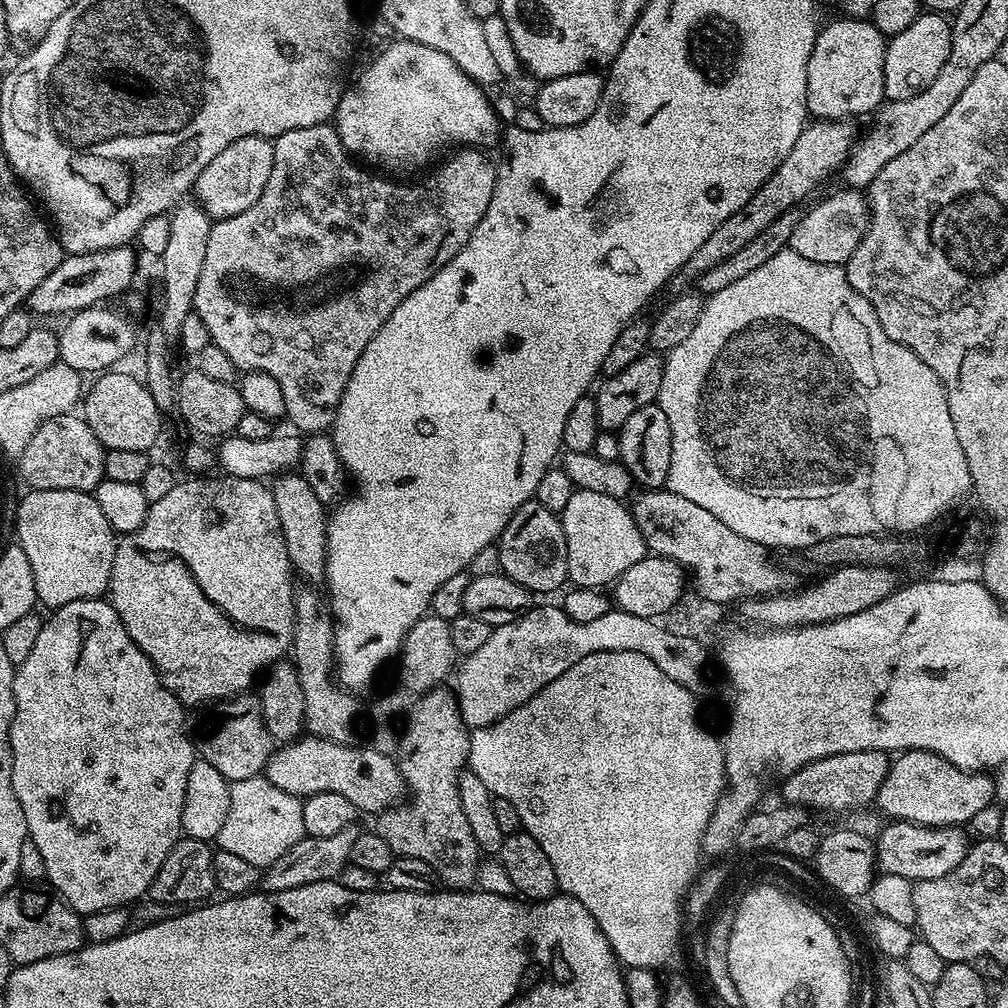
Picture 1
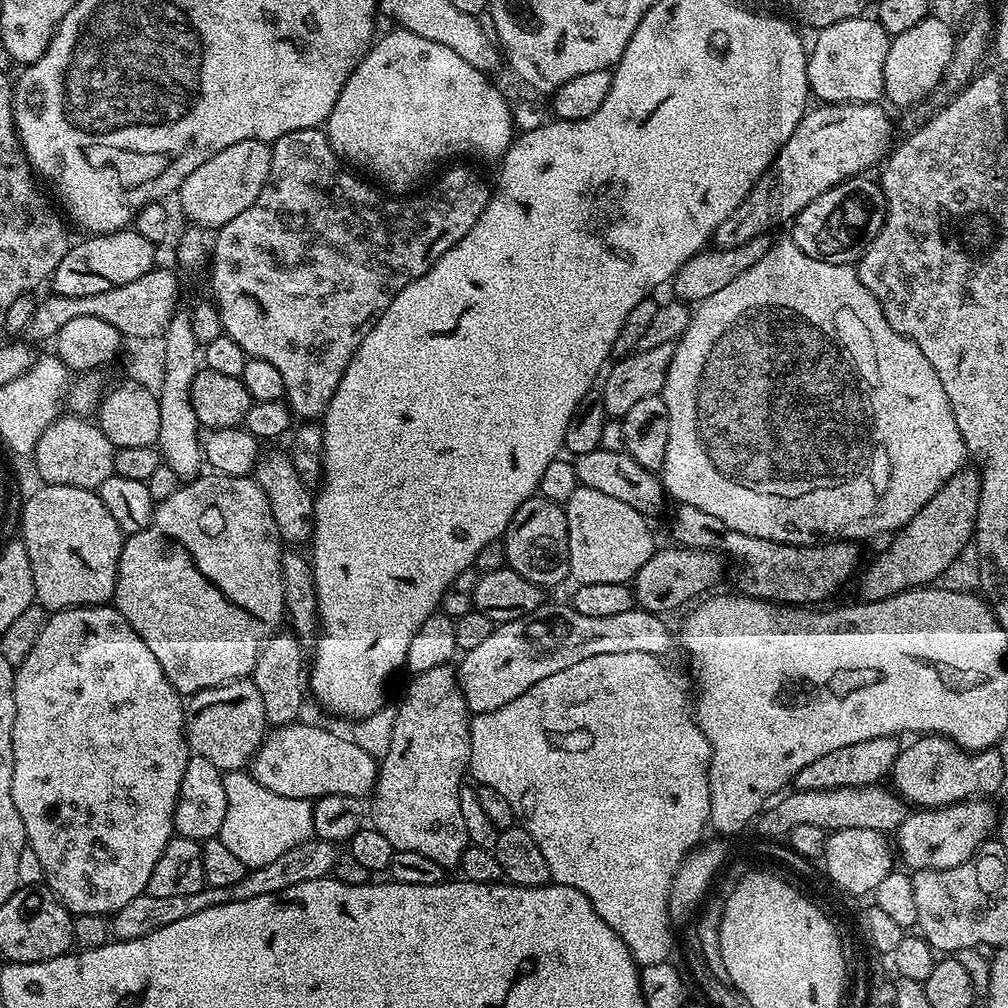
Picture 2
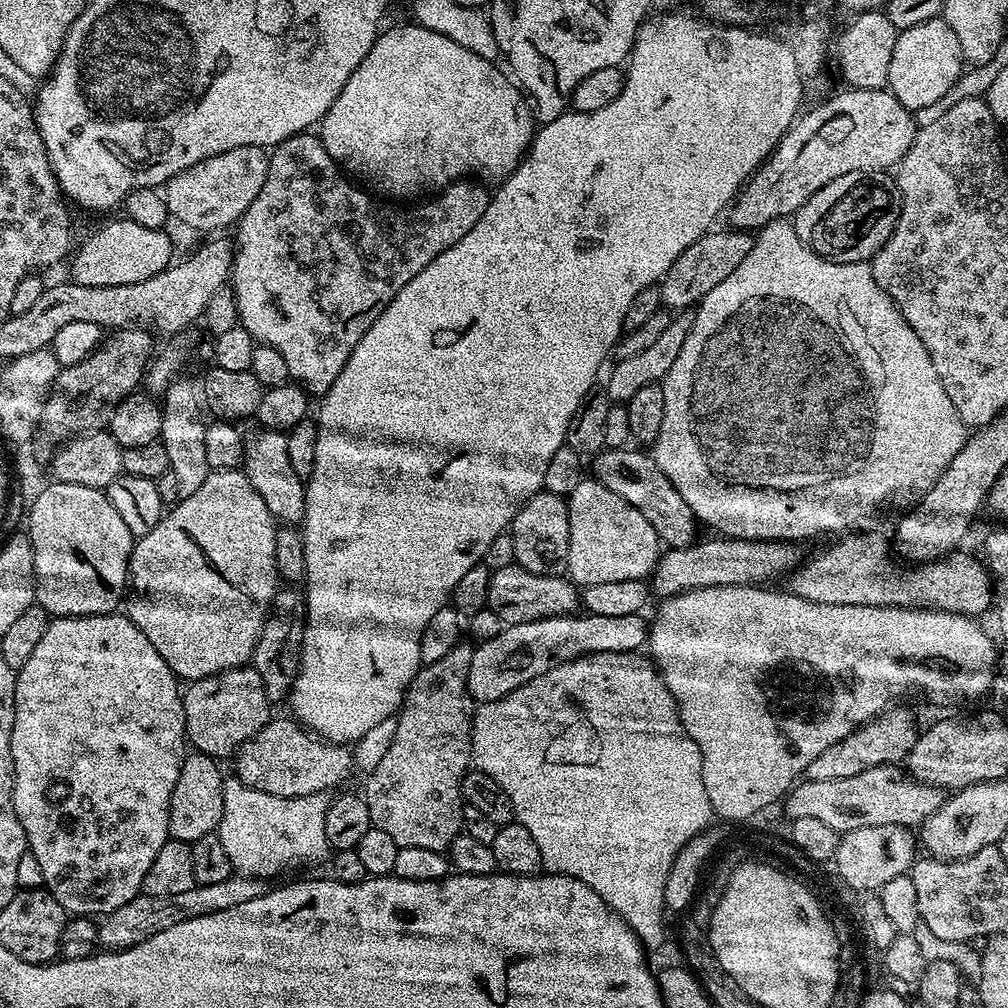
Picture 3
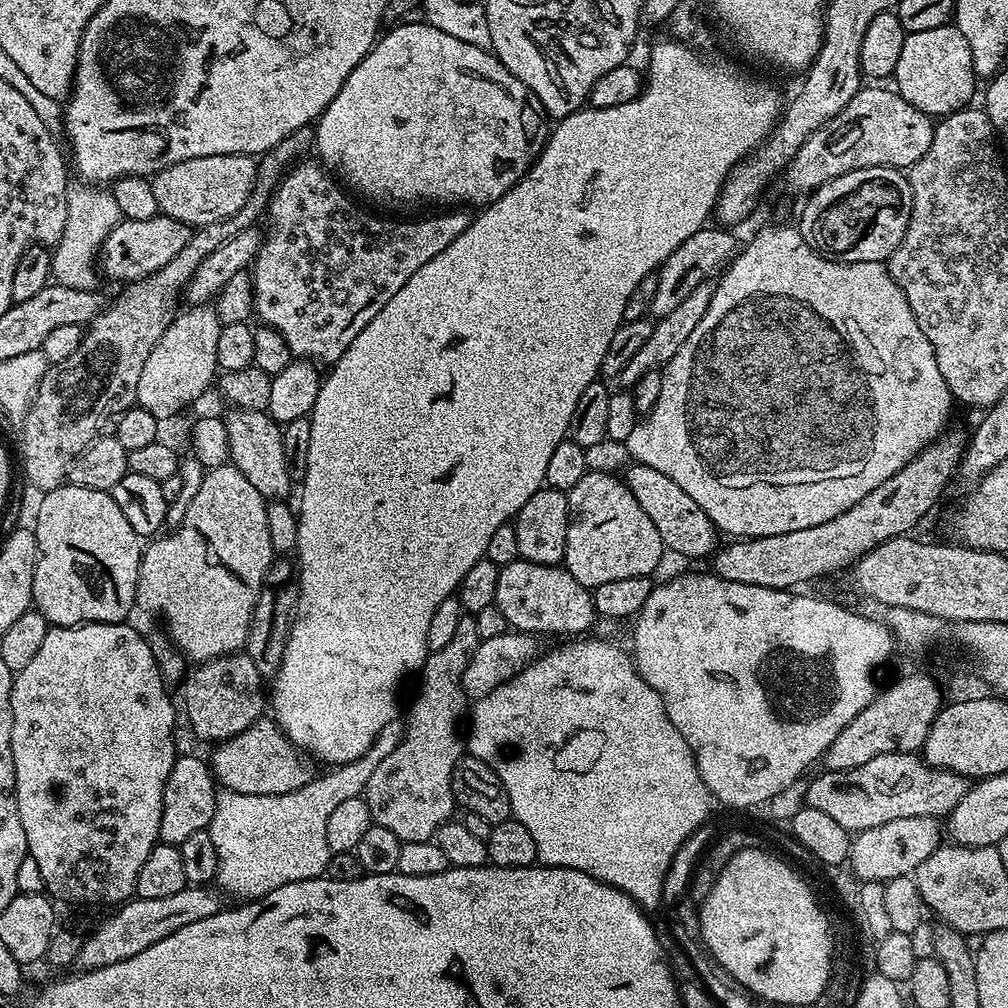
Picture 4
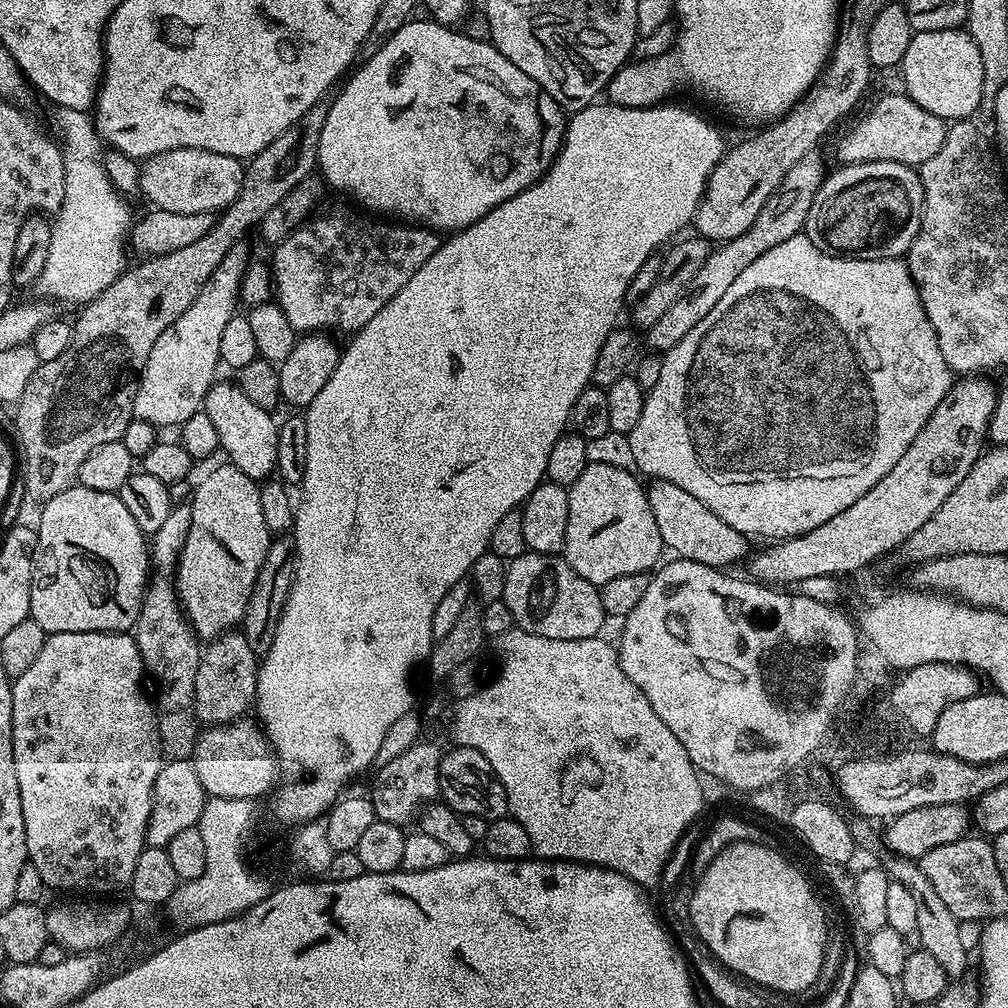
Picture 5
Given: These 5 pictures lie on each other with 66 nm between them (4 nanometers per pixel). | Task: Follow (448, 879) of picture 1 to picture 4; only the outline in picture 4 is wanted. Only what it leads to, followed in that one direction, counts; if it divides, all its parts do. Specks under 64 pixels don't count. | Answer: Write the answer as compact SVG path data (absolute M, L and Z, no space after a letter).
M472 614L461 615L450 643L442 646L442 650L429 652L423 668L418 673L420 685L416 688L416 697L408 708L408 725L402 728L398 746L387 758L382 758L378 766L374 766L374 774L370 774L362 793L365 802L370 806L373 824L391 830L402 842L426 842L432 840L444 824L453 819L452 811L458 805L452 793L452 775L456 764L465 755L466 740L462 735L462 725L470 708L470 700L463 690L463 674L481 644L476 617Z

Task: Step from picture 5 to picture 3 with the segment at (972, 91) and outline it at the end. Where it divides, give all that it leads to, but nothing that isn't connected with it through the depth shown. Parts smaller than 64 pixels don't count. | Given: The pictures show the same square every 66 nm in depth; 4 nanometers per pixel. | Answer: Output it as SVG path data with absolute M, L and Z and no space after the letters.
M942 18L918 22L918 26L903 29L894 42L894 58L890 58L890 74L886 85L887 91L892 93L902 106L906 106L913 114L920 114L923 108L932 108L956 83L960 80L960 71L966 67L962 54L962 46L958 42L958 34L950 30L950 26Z

